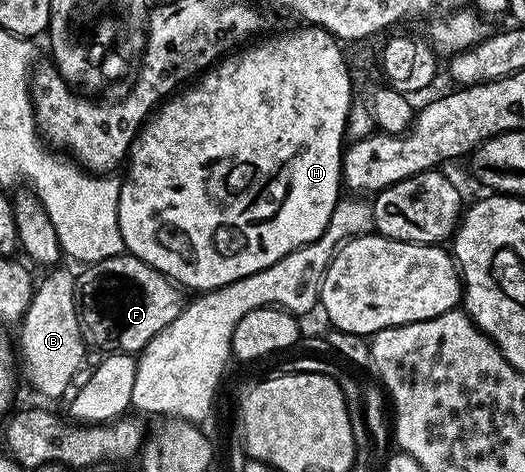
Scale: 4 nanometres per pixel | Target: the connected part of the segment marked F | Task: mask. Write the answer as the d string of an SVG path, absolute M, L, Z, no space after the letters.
M122 253L107 257L98 263L90 263L76 276L76 299L81 336L90 348L102 347L105 353L140 353L175 317L183 306L182 288L166 275L160 275L151 265L134 255Z

